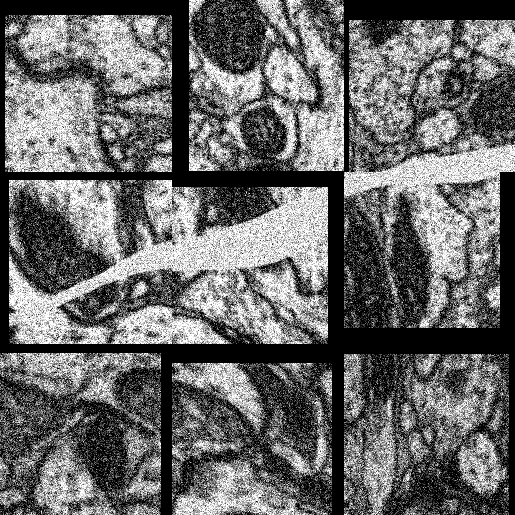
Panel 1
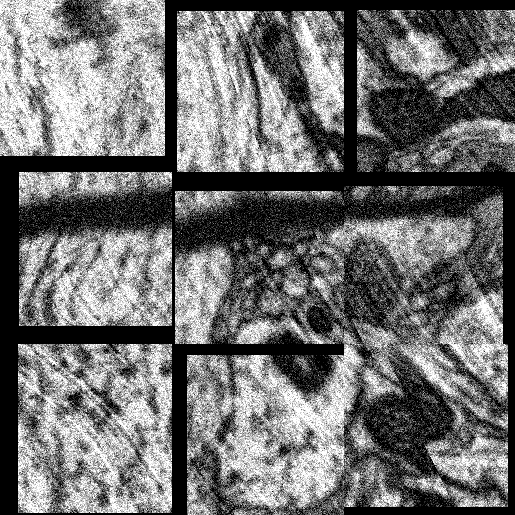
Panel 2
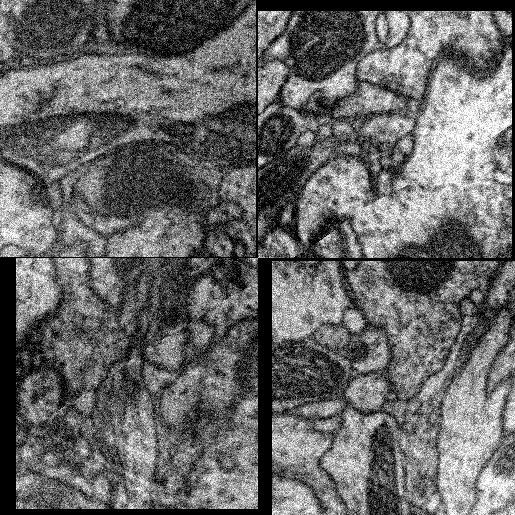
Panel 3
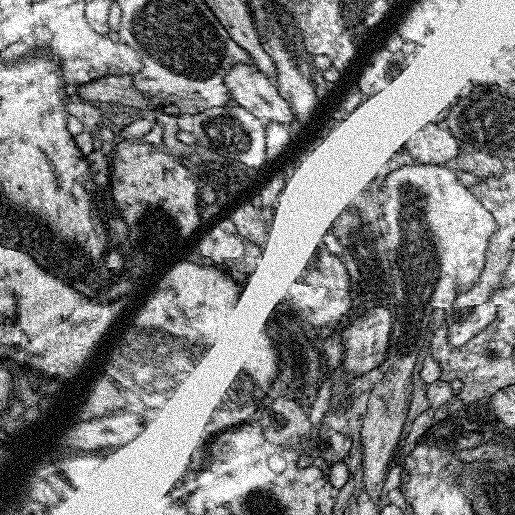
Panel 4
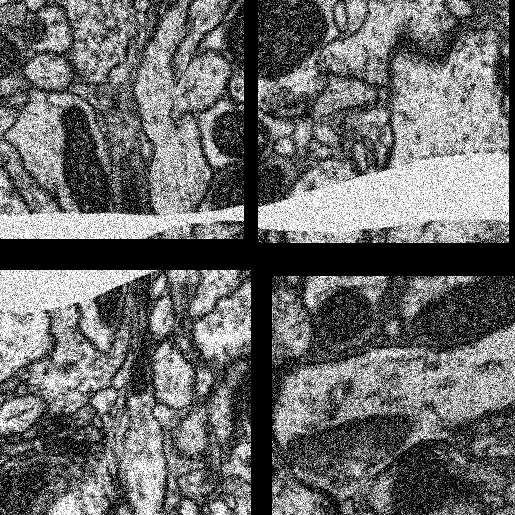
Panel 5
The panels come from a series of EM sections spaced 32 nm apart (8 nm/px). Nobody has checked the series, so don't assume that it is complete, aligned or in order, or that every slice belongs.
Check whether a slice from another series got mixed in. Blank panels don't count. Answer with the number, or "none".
2

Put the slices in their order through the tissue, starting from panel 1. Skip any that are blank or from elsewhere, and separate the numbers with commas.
1, 4, 5, 3

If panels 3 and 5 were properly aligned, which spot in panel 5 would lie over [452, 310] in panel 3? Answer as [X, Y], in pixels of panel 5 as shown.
[126, 5]

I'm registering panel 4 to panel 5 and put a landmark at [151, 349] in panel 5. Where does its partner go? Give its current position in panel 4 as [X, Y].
[398, 312]

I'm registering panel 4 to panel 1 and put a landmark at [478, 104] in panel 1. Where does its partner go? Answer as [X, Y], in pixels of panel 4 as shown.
[465, 119]

